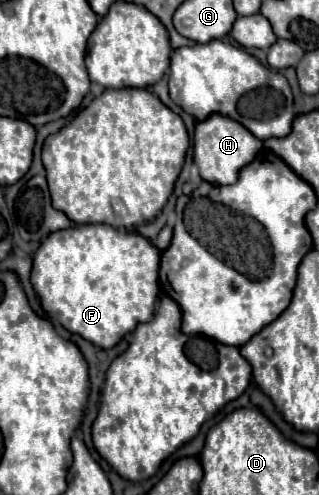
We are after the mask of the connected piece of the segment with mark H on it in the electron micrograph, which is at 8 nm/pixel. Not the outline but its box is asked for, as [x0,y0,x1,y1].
[194,115,260,185]

